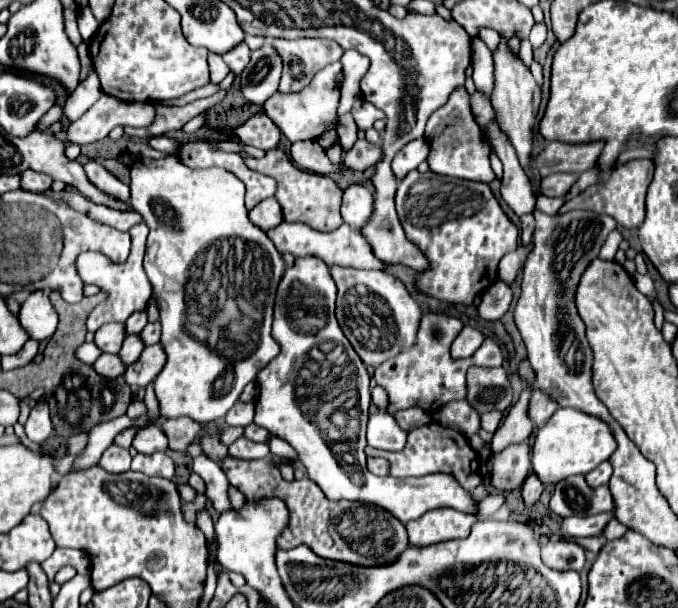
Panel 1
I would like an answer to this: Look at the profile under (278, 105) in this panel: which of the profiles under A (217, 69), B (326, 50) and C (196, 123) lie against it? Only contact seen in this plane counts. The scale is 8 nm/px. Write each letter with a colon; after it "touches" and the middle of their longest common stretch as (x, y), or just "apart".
A: apart
B: touches (311, 80)
C: apart

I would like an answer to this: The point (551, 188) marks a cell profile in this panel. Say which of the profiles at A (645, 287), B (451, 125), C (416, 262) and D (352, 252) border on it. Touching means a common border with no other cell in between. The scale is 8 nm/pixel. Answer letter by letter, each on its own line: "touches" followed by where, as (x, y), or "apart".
A: apart
B: apart
C: apart
D: apart

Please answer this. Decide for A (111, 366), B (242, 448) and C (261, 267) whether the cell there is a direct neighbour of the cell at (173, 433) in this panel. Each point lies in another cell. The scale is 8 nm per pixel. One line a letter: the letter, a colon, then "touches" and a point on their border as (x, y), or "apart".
A: apart
B: apart
C: touches (184, 416)

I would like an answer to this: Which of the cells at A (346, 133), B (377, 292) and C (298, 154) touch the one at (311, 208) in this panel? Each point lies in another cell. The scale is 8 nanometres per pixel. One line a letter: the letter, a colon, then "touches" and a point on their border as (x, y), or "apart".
A: apart
B: apart
C: touches (306, 170)

